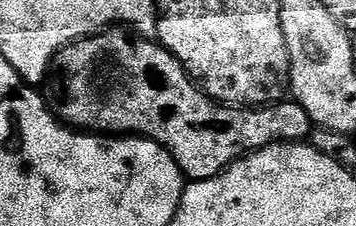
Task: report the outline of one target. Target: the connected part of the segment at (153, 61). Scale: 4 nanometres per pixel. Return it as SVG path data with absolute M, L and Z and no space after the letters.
M111 27L94 37L64 47L55 56L48 74L48 104L63 125L99 135L146 137L170 150L182 169L182 176L194 181L218 177L245 153L258 153L277 141L302 141L311 136L308 111L293 99L261 107L231 107L207 97L186 72L186 66L161 43L139 37L122 27Z

